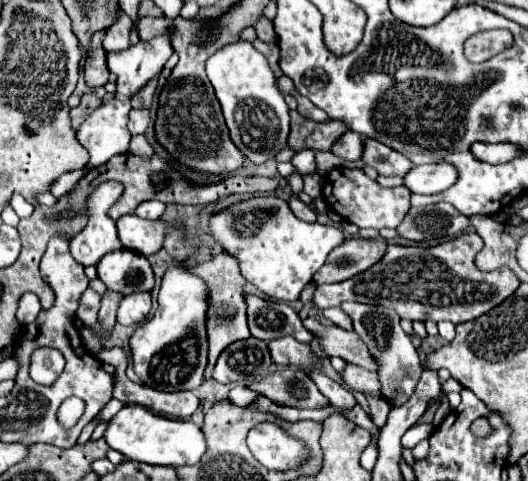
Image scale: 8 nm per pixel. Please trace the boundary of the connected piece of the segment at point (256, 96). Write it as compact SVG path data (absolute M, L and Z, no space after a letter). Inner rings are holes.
M238 41L218 49L206 63L208 79L216 91L216 99L222 107L226 125L230 129L232 143L254 165L266 163L286 147L290 133L288 105L276 85L276 77L268 67L268 61L258 53L252 43Z

